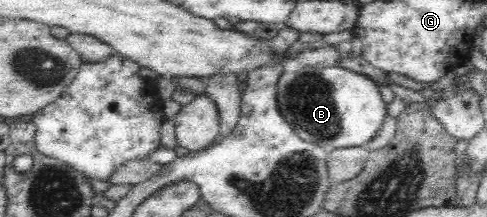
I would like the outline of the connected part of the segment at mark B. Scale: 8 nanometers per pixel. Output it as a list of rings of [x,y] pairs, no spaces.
[[[340,65],[325,68],[305,66],[300,71],[283,72],[280,76],[277,85],[278,108],[285,121],[292,126],[294,133],[303,140],[318,144],[327,150],[366,146],[378,135],[386,121],[387,104],[384,103],[378,86],[365,75],[342,68]]]

